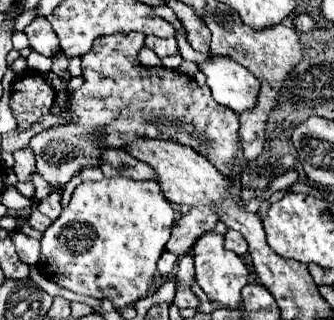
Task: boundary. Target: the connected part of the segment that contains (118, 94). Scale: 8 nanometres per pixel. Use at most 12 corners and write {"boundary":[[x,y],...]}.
{"boundary":[[142,32],[82,56],[72,118],[30,140],[56,188],[138,138],[234,178],[238,116],[208,86],[138,62]]}

